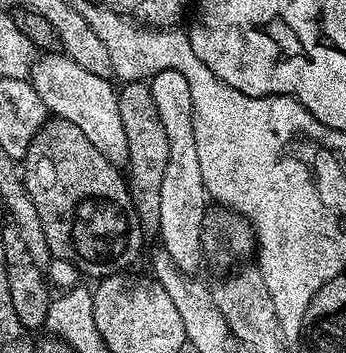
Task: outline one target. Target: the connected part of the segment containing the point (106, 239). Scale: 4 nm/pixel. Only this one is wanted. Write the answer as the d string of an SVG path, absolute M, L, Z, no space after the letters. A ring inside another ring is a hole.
M48 118L43 127L33 137L27 150L27 158L21 163L21 178L27 189L27 196L37 205L37 217L45 233L47 250L56 260L70 260L85 276L102 277L126 272L127 267L139 255L143 247L143 231L135 202L131 199L131 189L127 185L124 172L99 152L97 145L81 133L73 121Z

